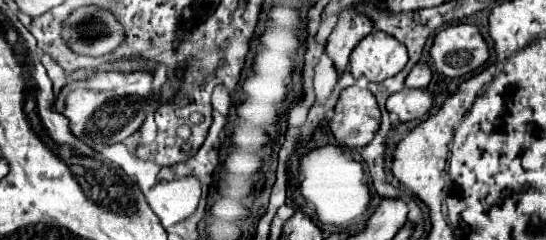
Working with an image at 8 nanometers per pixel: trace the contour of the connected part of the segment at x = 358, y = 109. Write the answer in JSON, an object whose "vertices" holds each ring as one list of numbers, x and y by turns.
{"vertices":[[352,85,342,91,334,109,330,129,340,145,350,149,366,147,380,129,380,109,368,89]]}

